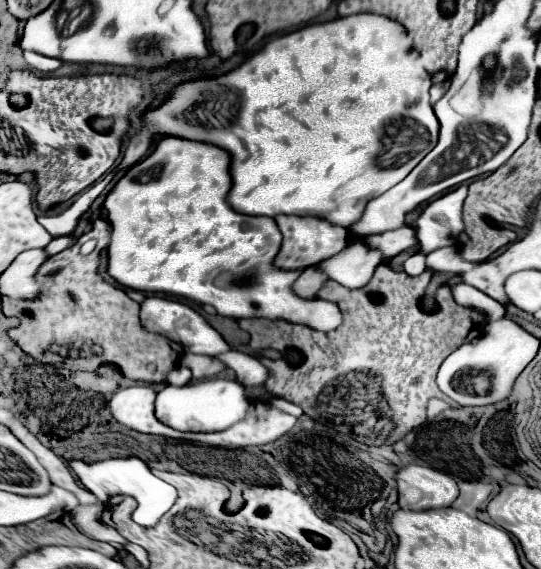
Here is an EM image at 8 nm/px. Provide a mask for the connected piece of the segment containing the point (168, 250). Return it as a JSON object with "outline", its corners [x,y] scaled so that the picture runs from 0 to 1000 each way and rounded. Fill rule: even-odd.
{"outline":[[[312,239],[312,243],[294,246],[290,260],[268,281],[261,281],[257,288],[235,295],[235,302],[227,302],[227,309],[220,313],[220,320],[209,327],[209,334],[194,348],[194,366],[201,373],[201,390],[209,397],[209,415],[205,415],[205,425],[201,425],[201,482],[224,503],[235,503],[235,506],[246,506],[246,510],[264,510],[264,513],[312,513],[312,517],[338,520],[338,524],[349,524],[349,527],[360,527],[360,531],[372,531],[372,534],[390,534],[390,538],[397,538],[397,545],[409,555],[420,555],[420,559],[530,562],[530,566],[560,569],[595,583],[621,578],[634,566],[634,555],[625,538],[616,531],[588,522],[555,524],[542,513],[542,496],[553,485],[553,478],[530,478],[530,475],[516,475],[516,471],[505,467],[505,453],[508,453],[508,446],[516,443],[516,432],[519,432],[519,408],[516,408],[508,387],[505,383],[490,383],[490,380],[453,380],[453,376],[434,373],[420,359],[420,337],[427,334],[423,285],[427,285],[427,278],[423,278],[423,267],[420,264],[409,264],[409,260],[401,260],[394,253],[383,253],[383,250],[357,250],[357,246],[316,243]],[[445,489],[464,490],[458,499],[442,501],[434,492],[445,492]]]}

